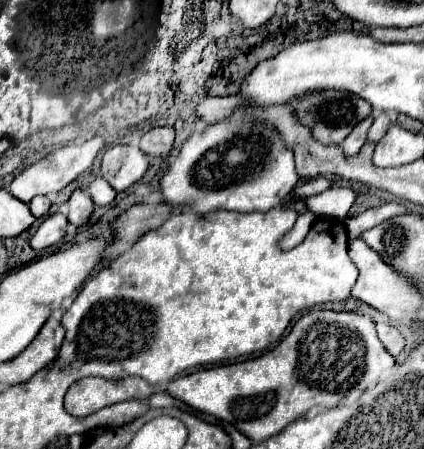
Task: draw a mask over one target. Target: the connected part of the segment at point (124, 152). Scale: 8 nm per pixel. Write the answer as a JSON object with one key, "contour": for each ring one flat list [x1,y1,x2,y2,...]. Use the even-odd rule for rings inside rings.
{"contour":[[114,145,104,153,102,159,102,175,116,191,124,191,140,181,146,169,148,157,144,151,132,145]]}

